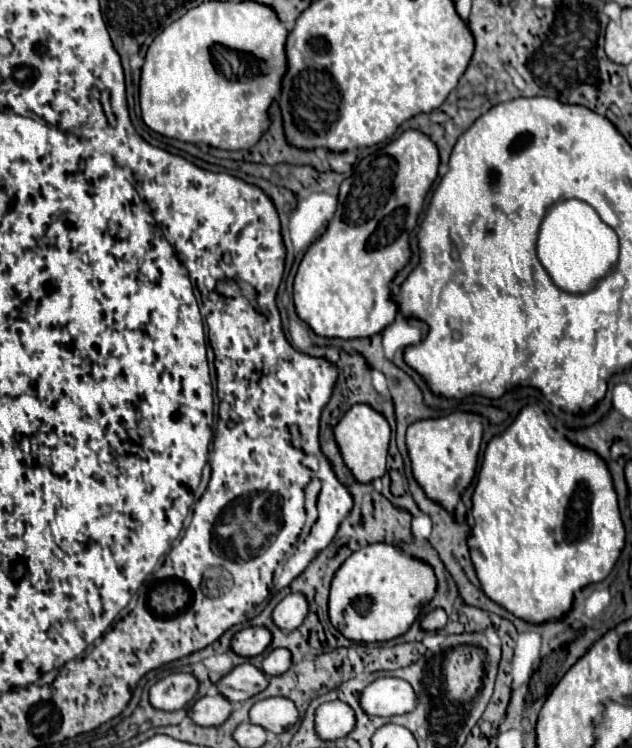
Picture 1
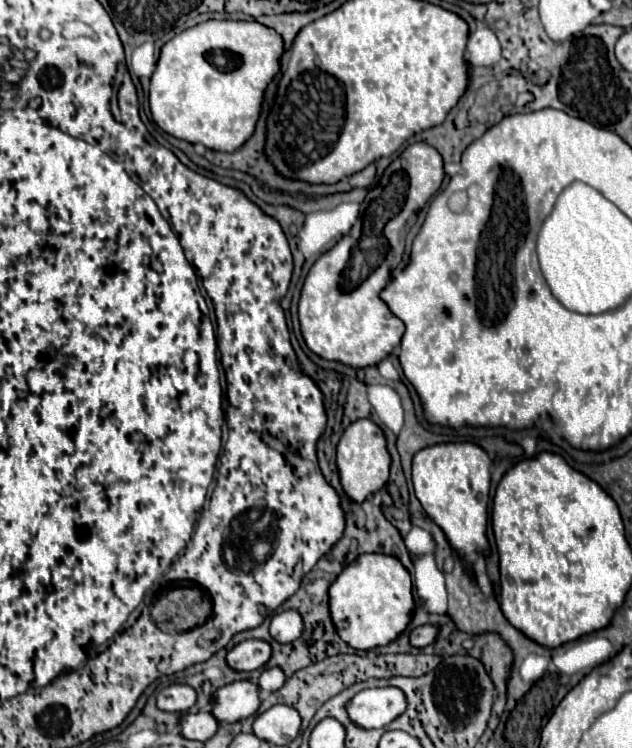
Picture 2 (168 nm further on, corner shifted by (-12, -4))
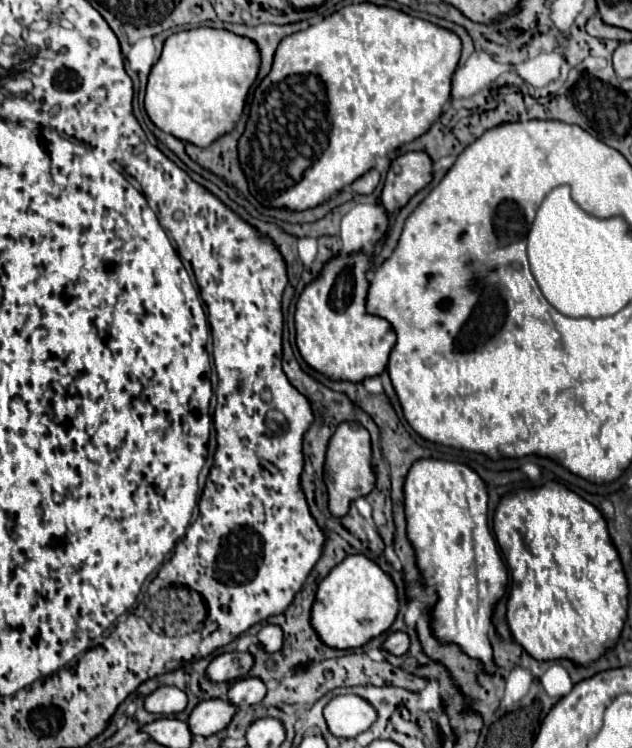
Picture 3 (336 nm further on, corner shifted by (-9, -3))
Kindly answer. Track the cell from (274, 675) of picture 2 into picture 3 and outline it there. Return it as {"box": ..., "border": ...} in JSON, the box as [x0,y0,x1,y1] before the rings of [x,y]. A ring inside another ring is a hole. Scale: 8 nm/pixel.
{"box":[229,677,267,707],"border":[[[245,677],[235,681],[235,685],[229,689],[229,701],[237,707],[243,705],[255,705],[259,703],[267,693],[267,685],[257,677]]]}

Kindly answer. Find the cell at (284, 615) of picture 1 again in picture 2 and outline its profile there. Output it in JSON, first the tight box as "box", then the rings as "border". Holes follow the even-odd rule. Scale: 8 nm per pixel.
{"box":[270,612,300,644],"border":[[[280,612],[270,622],[270,636],[280,644],[290,644],[300,636],[300,616],[296,612]]]}

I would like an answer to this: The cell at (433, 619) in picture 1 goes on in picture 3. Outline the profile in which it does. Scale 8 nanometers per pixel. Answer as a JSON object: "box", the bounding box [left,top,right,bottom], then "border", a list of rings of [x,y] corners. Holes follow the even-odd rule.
{"box":[383,631,411,655],"border":[[[405,631],[389,633],[389,637],[383,643],[385,651],[389,651],[393,655],[405,655],[409,651],[409,645],[411,645],[411,639],[409,639],[409,635]]]}

